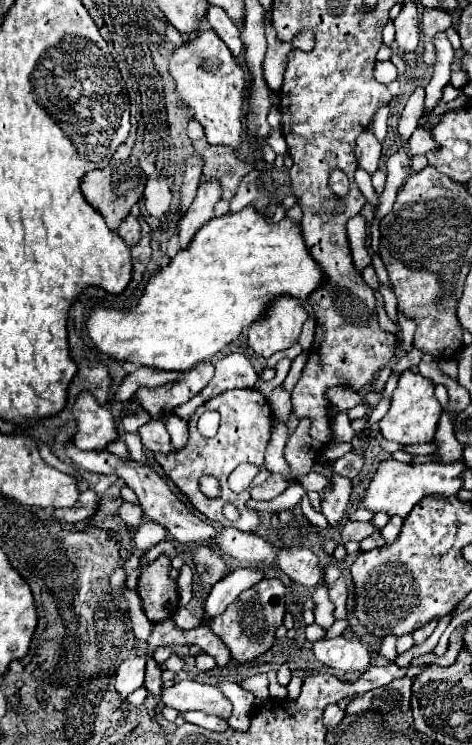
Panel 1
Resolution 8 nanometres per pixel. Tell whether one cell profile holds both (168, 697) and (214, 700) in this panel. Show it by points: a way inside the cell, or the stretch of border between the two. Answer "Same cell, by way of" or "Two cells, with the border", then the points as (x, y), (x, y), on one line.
Same cell, by way of (191, 700)

